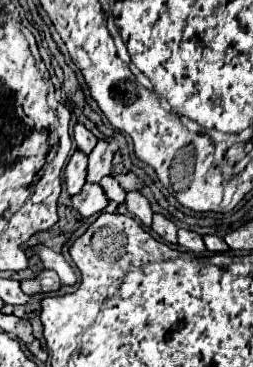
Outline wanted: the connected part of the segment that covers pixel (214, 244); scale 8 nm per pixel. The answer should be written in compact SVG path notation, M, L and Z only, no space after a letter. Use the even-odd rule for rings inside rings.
M204 235L202 239L204 239L206 249L212 251L212 253L224 253L224 251L228 251L228 245L226 245L224 239L218 237L218 235Z

